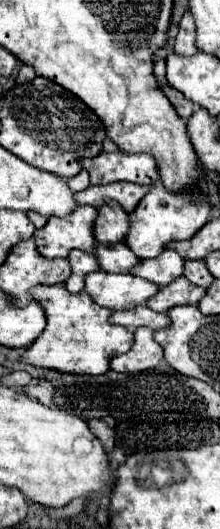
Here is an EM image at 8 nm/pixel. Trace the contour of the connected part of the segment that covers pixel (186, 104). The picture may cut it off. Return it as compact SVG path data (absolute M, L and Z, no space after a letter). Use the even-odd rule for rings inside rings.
M167 86L167 88L163 88L163 94L169 98L169 102L173 104L173 108L177 110L177 114L181 116L181 118L189 118L193 112L195 112L195 104L191 102L191 100L187 100L181 92L177 92L175 88L171 88L171 86Z

